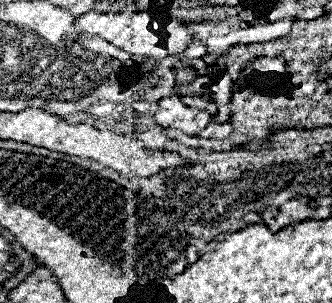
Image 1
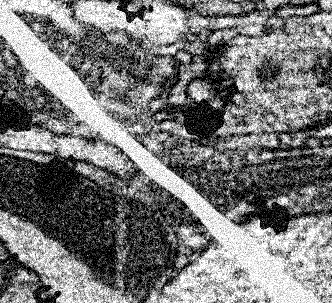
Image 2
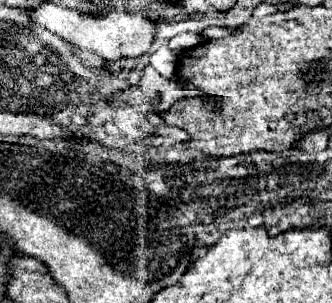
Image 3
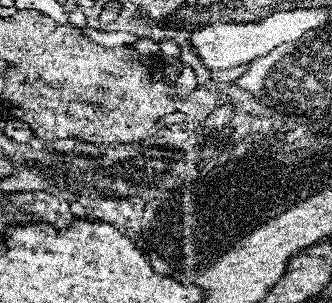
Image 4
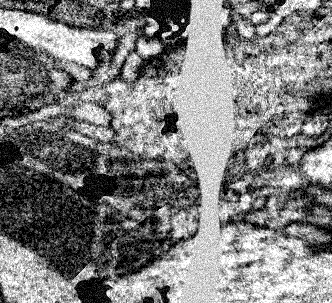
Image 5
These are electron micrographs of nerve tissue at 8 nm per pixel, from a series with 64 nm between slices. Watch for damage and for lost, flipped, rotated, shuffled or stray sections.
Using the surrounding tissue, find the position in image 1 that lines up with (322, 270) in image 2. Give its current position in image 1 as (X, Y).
(313, 279)

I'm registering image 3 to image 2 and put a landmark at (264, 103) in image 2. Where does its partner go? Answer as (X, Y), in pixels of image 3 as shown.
(274, 106)

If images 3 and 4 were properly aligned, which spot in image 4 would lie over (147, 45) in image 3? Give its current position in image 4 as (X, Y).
(185, 54)

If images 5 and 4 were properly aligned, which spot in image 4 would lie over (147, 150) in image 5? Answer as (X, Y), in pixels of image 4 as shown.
(144, 131)

